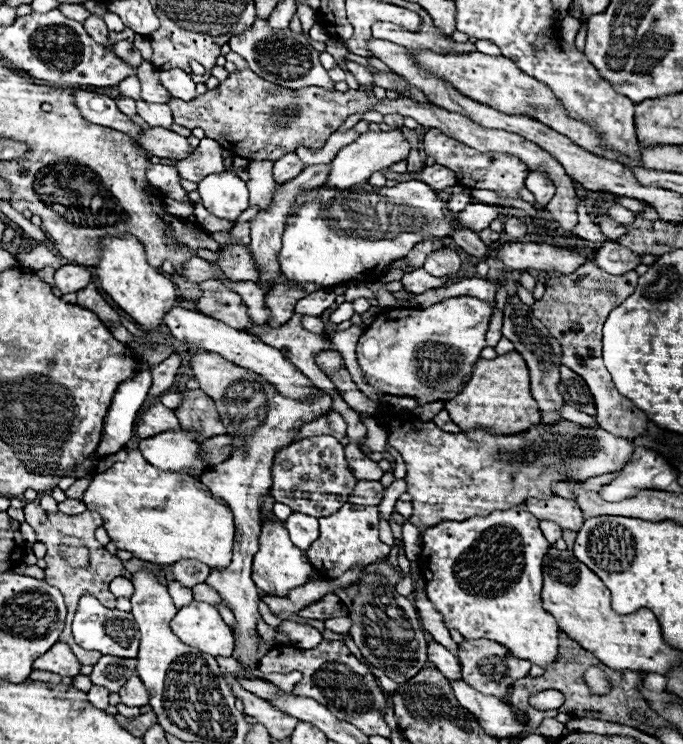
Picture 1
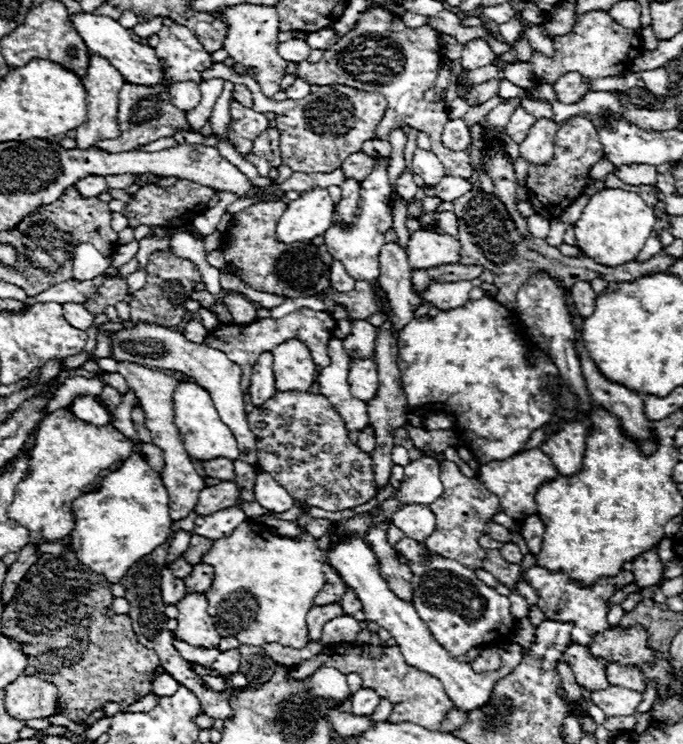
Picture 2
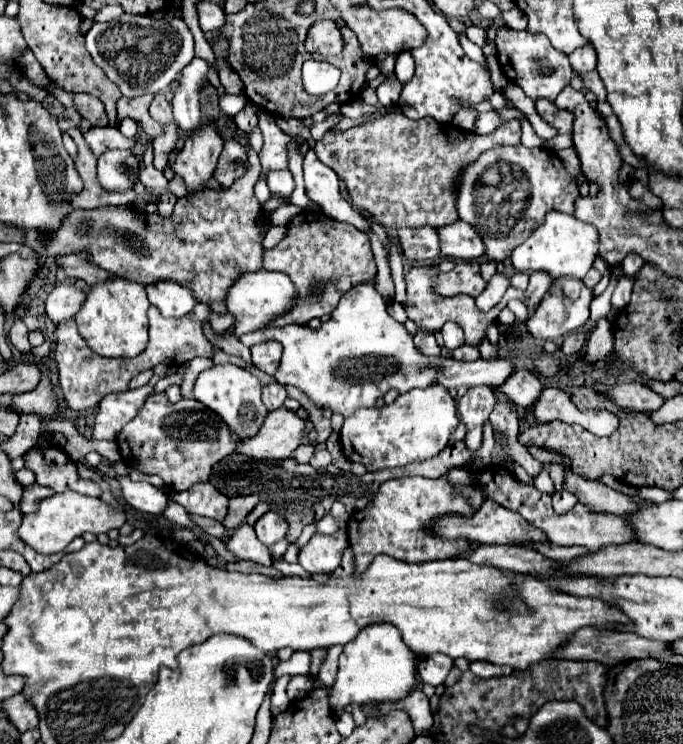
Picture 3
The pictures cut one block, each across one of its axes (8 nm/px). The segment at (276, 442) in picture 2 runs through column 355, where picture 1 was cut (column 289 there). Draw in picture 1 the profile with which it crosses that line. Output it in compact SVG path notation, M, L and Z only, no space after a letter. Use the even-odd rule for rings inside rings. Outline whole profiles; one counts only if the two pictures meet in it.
M310 436L280 448L272 464L272 480L274 484L270 488L270 496L276 502L314 518L338 512L338 508L348 502L348 496L358 482L348 468L344 446L334 436Z

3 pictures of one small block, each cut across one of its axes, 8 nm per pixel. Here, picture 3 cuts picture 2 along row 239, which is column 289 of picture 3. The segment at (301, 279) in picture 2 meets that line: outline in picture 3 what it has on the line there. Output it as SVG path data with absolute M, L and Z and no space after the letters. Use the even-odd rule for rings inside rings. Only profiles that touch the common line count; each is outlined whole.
M300 212L292 218L286 236L272 250L264 250L264 268L290 274L298 288L298 304L294 304L294 312L290 312L290 316L282 316L278 326L306 324L312 318L330 314L342 294L376 274L368 236L352 224L338 222L324 212Z

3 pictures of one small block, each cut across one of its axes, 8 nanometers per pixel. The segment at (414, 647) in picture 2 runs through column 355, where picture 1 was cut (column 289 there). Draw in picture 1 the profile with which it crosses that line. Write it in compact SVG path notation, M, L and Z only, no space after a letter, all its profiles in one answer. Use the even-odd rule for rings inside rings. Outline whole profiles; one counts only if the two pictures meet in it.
M266 520L262 524L262 534L260 534L260 550L254 556L254 566L252 566L252 578L256 586L264 594L274 594L274 596L286 596L292 588L302 586L308 582L308 576L312 572L312 564L308 562L304 552L298 552L294 544L288 538L288 532L280 520Z

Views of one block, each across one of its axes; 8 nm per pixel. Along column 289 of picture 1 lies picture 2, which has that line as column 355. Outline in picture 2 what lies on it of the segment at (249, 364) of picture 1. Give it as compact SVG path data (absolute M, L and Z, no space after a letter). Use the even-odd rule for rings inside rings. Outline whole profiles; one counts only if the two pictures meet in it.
M372 358L352 360L350 372L348 372L348 384L350 384L352 396L356 396L358 400L364 400L364 402L372 400L372 396L376 394L376 388L378 388L376 362Z

